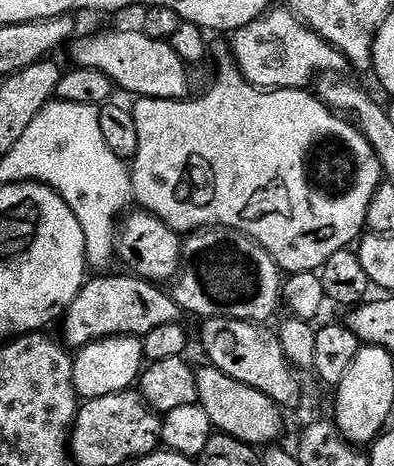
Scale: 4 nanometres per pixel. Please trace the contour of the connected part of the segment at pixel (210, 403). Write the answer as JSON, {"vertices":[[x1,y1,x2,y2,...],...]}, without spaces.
{"vertices":[[210,367,201,368,196,372,199,404,202,405,205,415,209,415,212,426,218,432,229,435,241,443,252,447,270,446,279,437,283,429,283,417,280,406,273,399,261,395,253,387,245,387,245,383,237,383,237,379,229,379,221,371]]}

